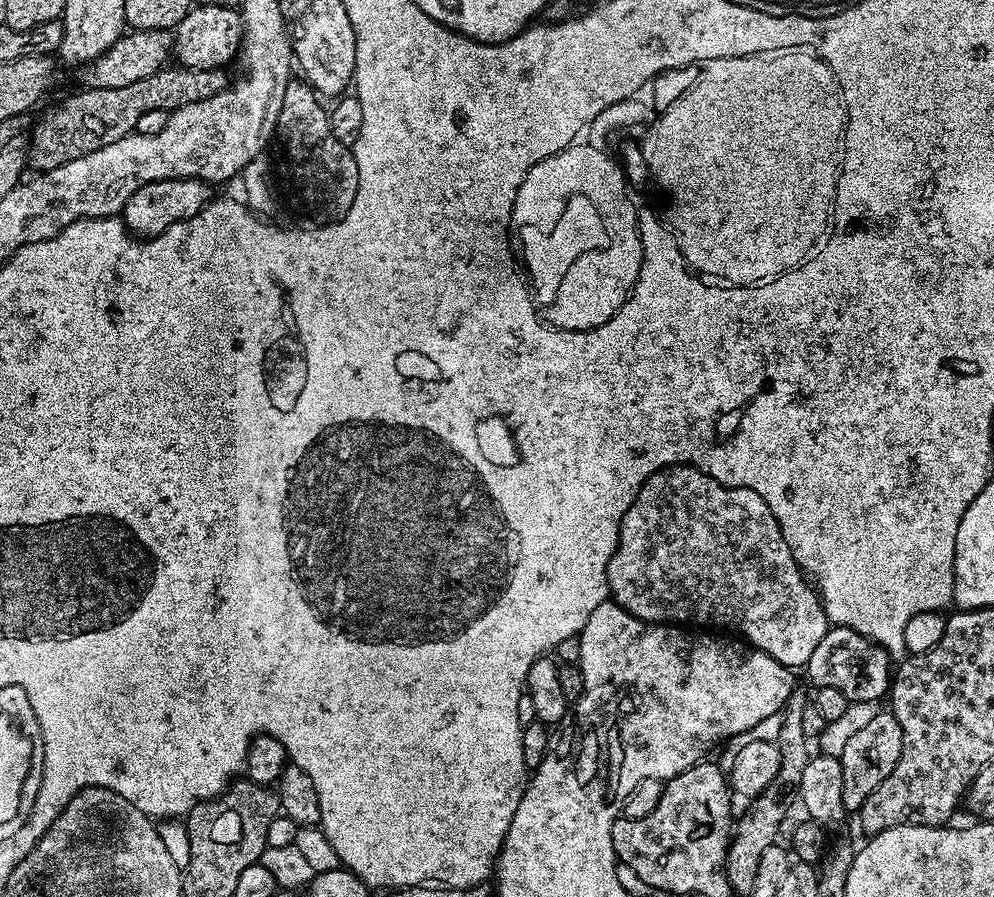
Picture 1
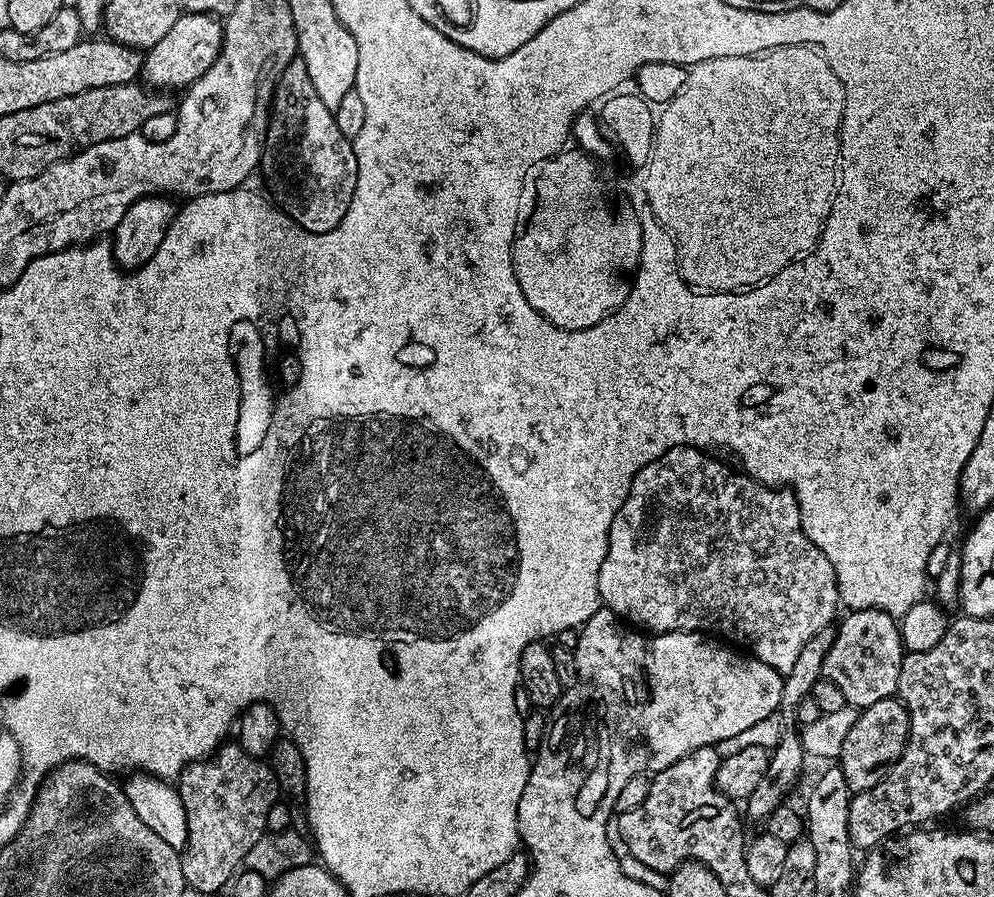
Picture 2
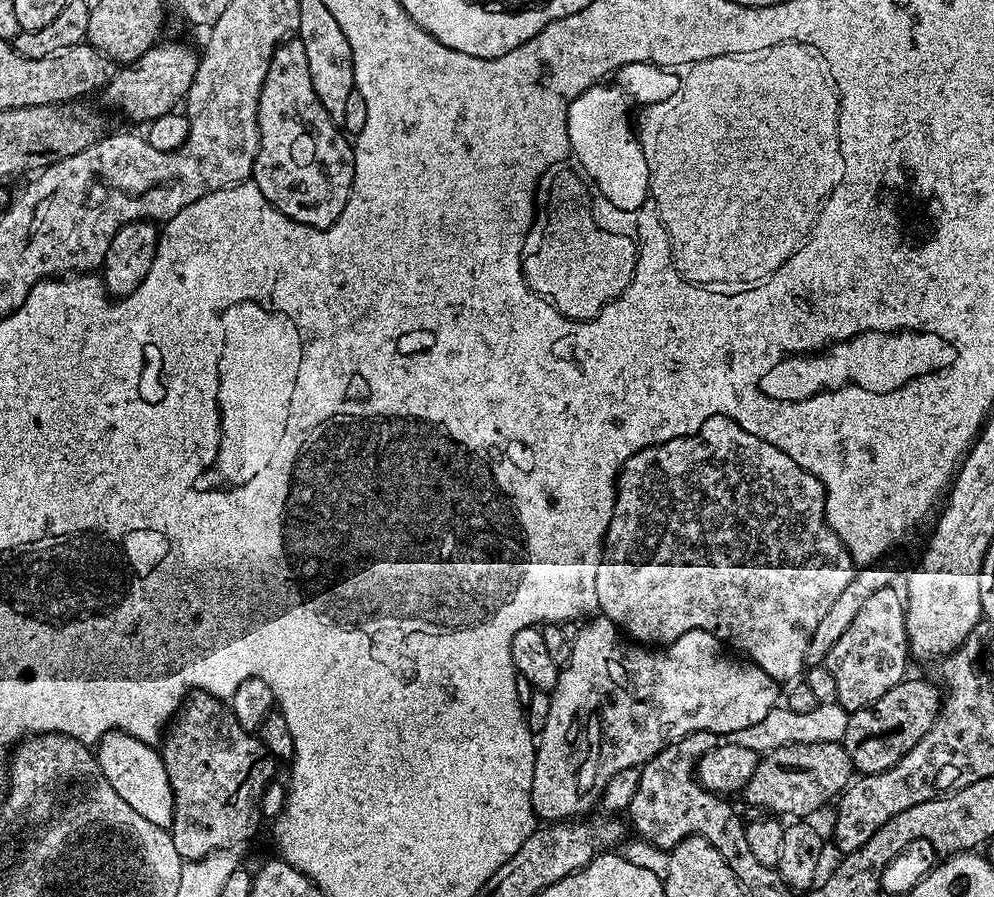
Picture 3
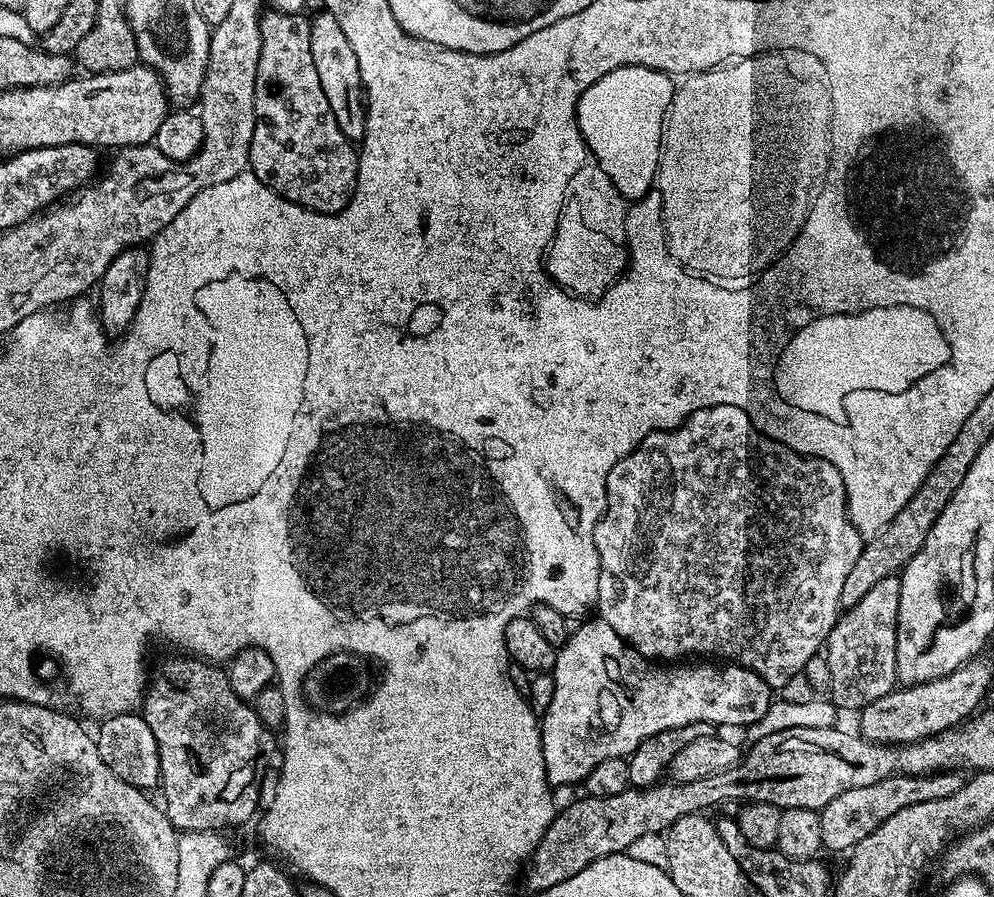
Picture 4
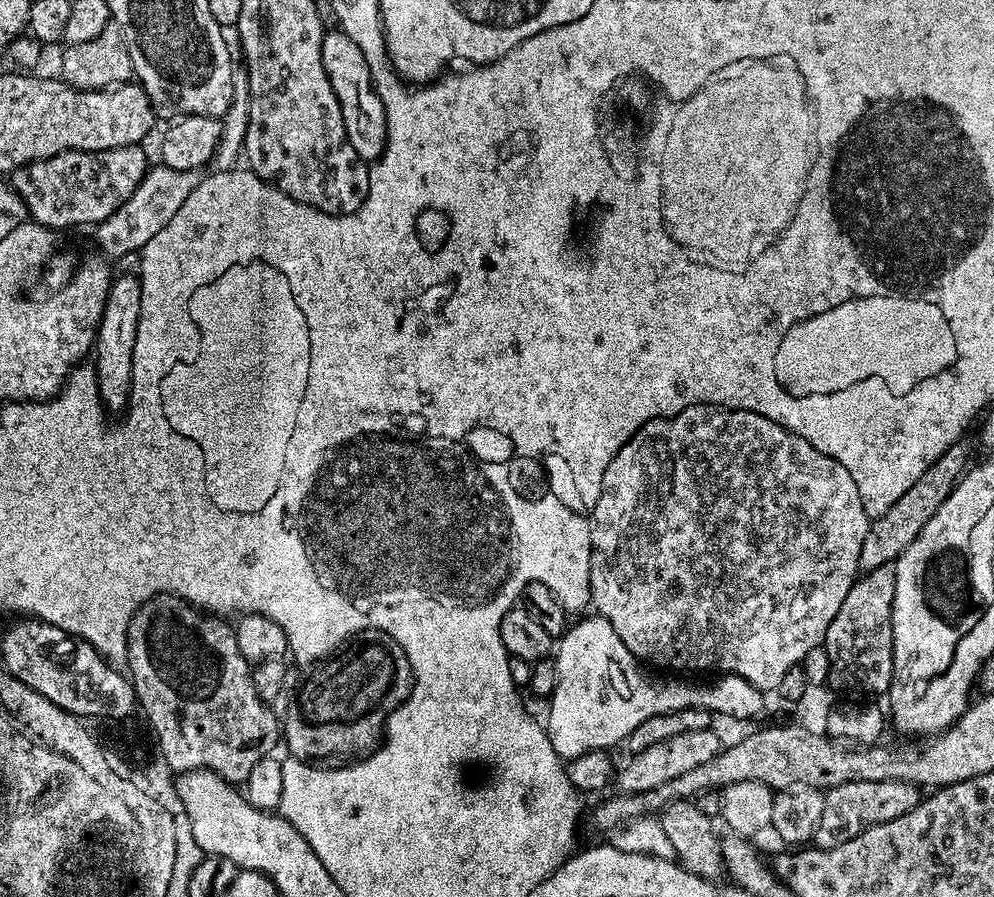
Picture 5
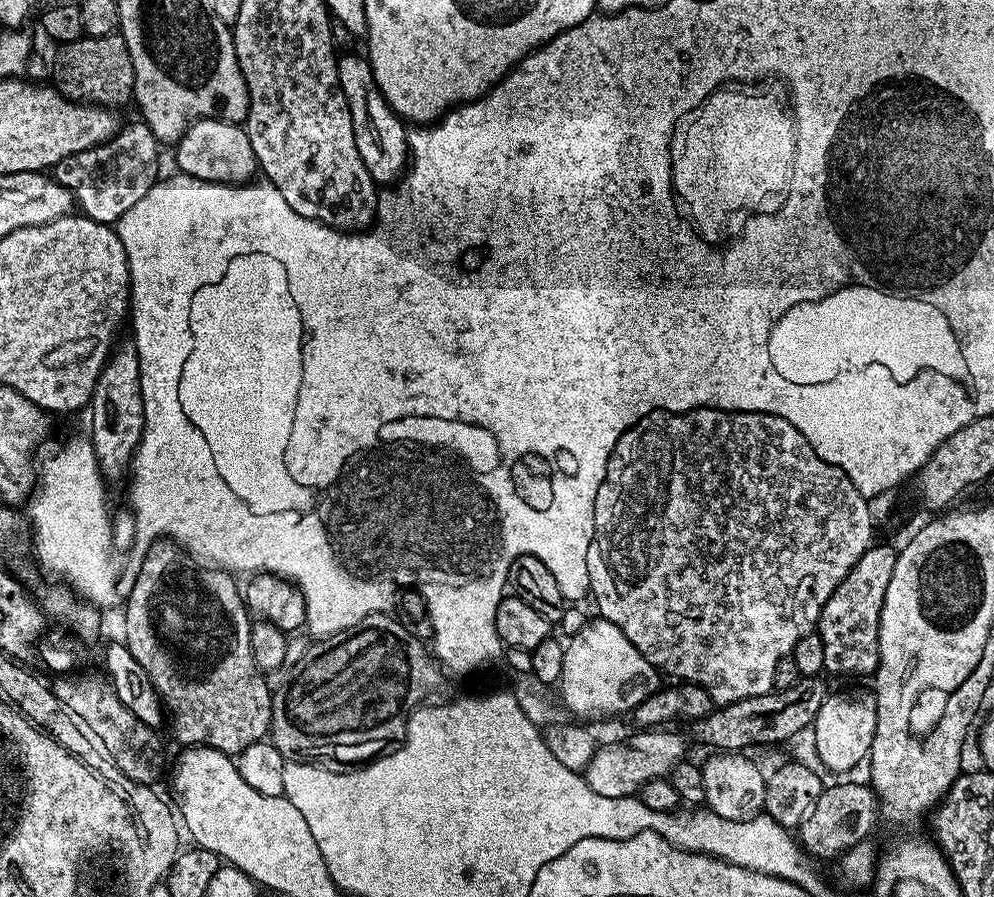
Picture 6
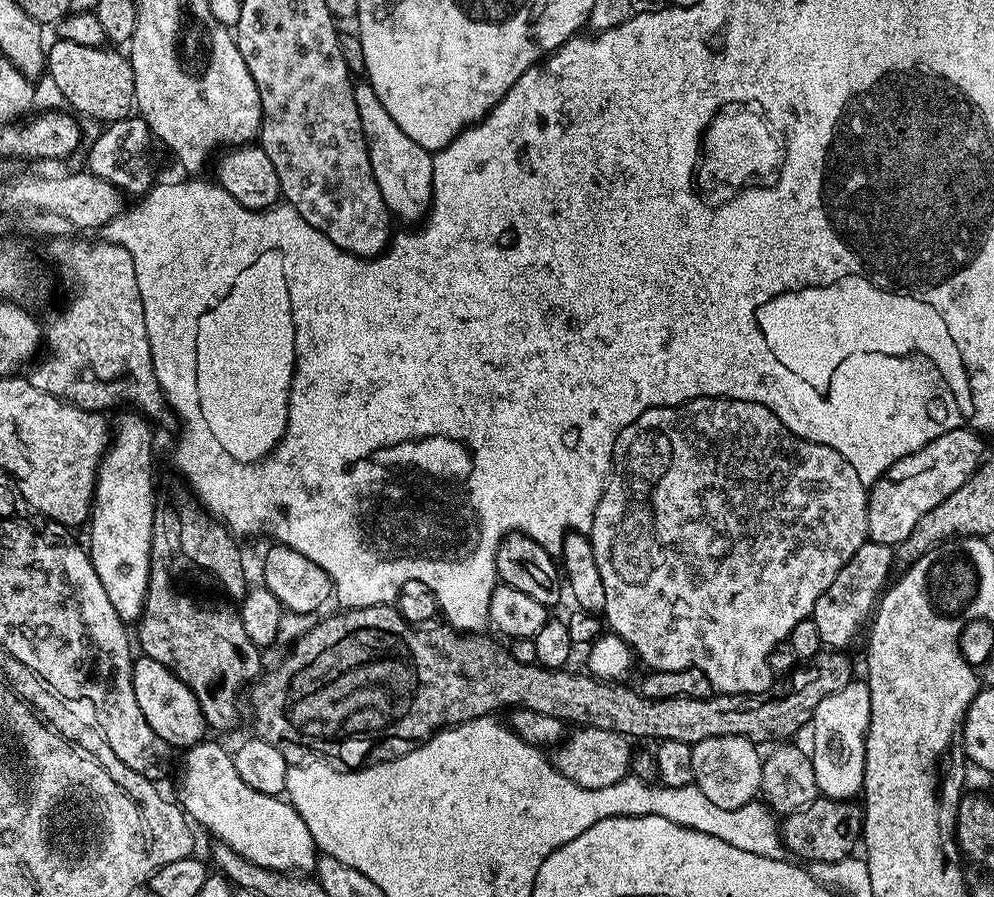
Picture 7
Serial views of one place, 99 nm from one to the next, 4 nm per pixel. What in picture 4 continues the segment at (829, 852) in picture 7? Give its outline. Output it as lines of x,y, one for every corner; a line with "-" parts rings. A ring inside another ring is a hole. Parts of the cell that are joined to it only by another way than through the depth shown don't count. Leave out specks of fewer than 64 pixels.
955,771
937,772
926,776
887,776
882,778
882,782
874,782
874,786
858,786
858,790
846,790
846,794
838,794
834,802
826,802
826,806
819,809
818,815
822,826
822,845
832,852
847,853
866,834
874,834
886,818
891,818
893,814
898,814
898,810
906,810
906,806
914,806
914,802
934,802
934,798
946,798
954,794
964,784
965,777

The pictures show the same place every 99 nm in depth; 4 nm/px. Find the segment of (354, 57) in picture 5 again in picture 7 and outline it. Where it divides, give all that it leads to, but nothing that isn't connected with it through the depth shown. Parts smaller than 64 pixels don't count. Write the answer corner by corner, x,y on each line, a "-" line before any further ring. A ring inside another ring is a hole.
357,83
354,87
354,102
358,102
358,118
362,122
362,134
370,154
370,170
374,170
374,182
378,182
378,190
382,190
382,198
389,212
397,221
423,221
432,206
433,153
418,146
418,142
414,142
414,138
405,134
402,126
390,118
386,106
378,102
378,94
374,94
372,84

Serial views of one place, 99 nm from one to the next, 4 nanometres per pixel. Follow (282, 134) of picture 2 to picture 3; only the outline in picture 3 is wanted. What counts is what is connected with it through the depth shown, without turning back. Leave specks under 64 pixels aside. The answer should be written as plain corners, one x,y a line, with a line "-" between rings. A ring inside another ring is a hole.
289,38
279,44
270,58
270,70
266,70
266,82
262,82
262,94
258,102
258,126
260,141
252,167
251,183
256,184
264,197
297,226
333,227
342,210
346,210
346,202
352,193
352,183
356,177
356,154
349,137
332,119
326,106
322,106
318,94
314,94
306,46
298,38

